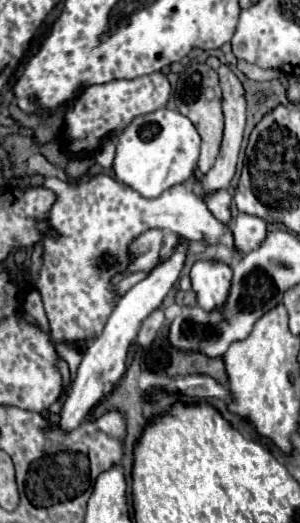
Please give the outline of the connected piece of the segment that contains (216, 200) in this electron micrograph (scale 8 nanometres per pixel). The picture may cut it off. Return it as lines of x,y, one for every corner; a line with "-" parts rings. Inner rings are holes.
213,190
213,192
203,192
201,200
207,204
207,208
211,210
211,214
221,220
221,222
229,222
231,220
231,196
227,190

